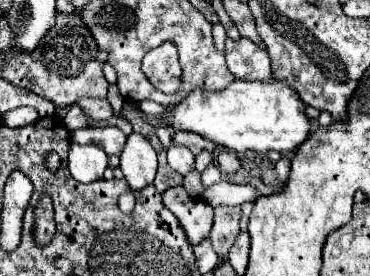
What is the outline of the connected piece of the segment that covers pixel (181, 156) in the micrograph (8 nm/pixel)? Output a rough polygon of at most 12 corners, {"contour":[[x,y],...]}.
{"contour":[[171,145],[167,161],[173,171],[187,175],[195,155],[187,147]]}

